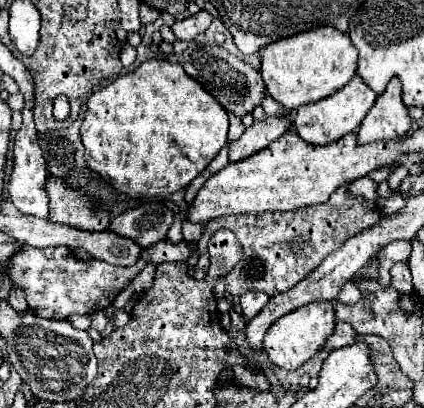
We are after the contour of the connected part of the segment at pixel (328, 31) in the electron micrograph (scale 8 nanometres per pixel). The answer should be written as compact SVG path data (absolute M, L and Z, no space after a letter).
M321 25L269 43L261 51L261 75L267 93L285 109L297 109L299 105L315 103L345 87L357 73L359 51L351 43L349 35L331 25Z

